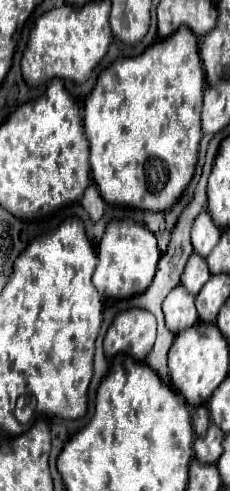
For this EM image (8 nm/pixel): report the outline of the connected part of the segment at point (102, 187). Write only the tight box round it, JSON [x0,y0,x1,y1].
[83,27,204,211]

